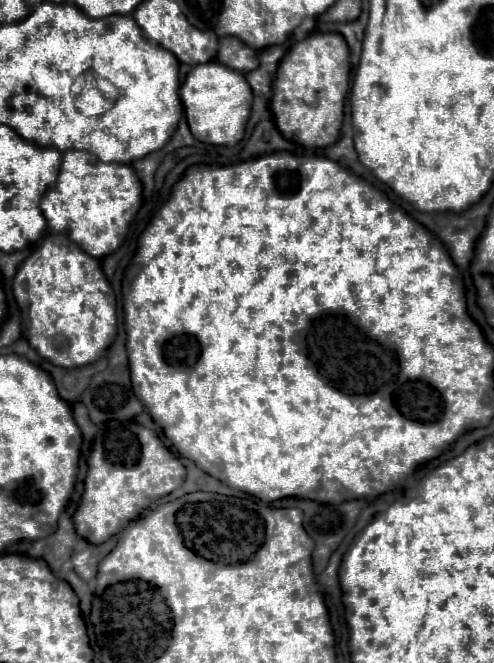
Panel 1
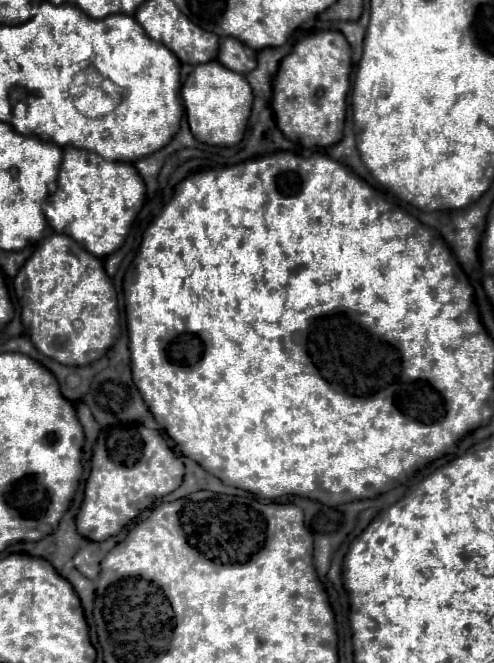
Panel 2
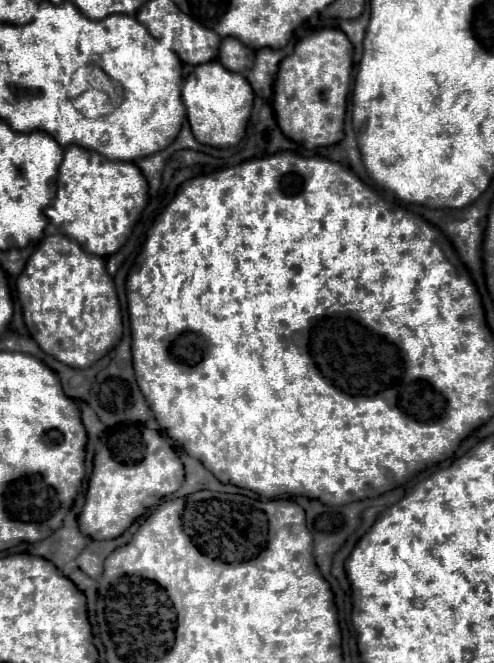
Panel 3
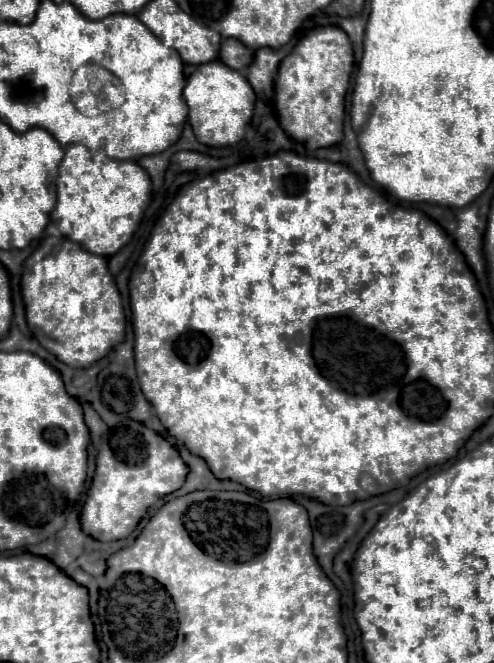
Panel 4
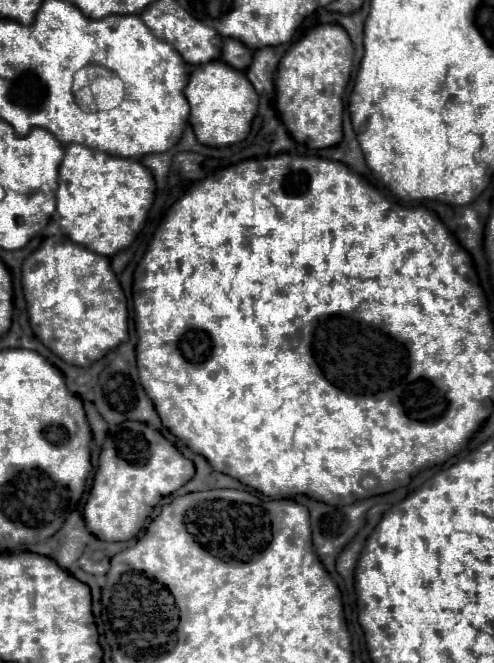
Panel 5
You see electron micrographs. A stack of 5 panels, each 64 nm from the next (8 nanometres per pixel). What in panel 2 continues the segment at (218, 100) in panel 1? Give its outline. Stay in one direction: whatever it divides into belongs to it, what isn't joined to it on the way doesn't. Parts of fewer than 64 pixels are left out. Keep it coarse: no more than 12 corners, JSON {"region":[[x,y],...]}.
{"region":[[198,64],[182,86],[196,140],[234,146],[252,110],[246,76]]}

